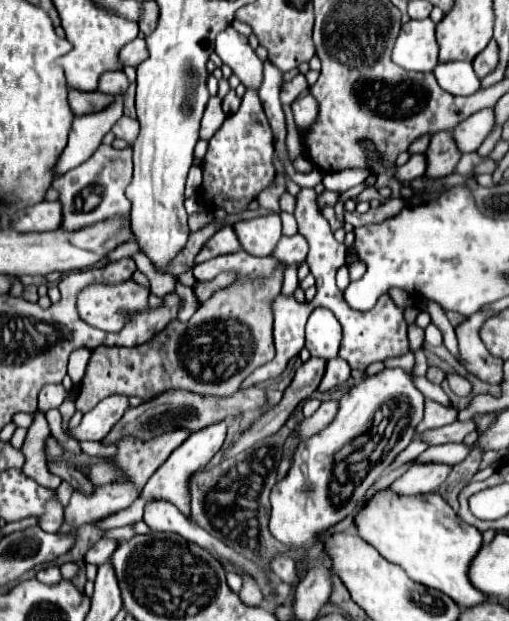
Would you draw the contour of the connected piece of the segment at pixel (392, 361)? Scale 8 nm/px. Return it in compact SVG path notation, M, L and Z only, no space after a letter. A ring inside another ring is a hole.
M406 354L406 356L400 356L400 358L388 358L386 362L386 368L402 368L406 370L408 374L412 372L412 366L414 366L414 354Z

